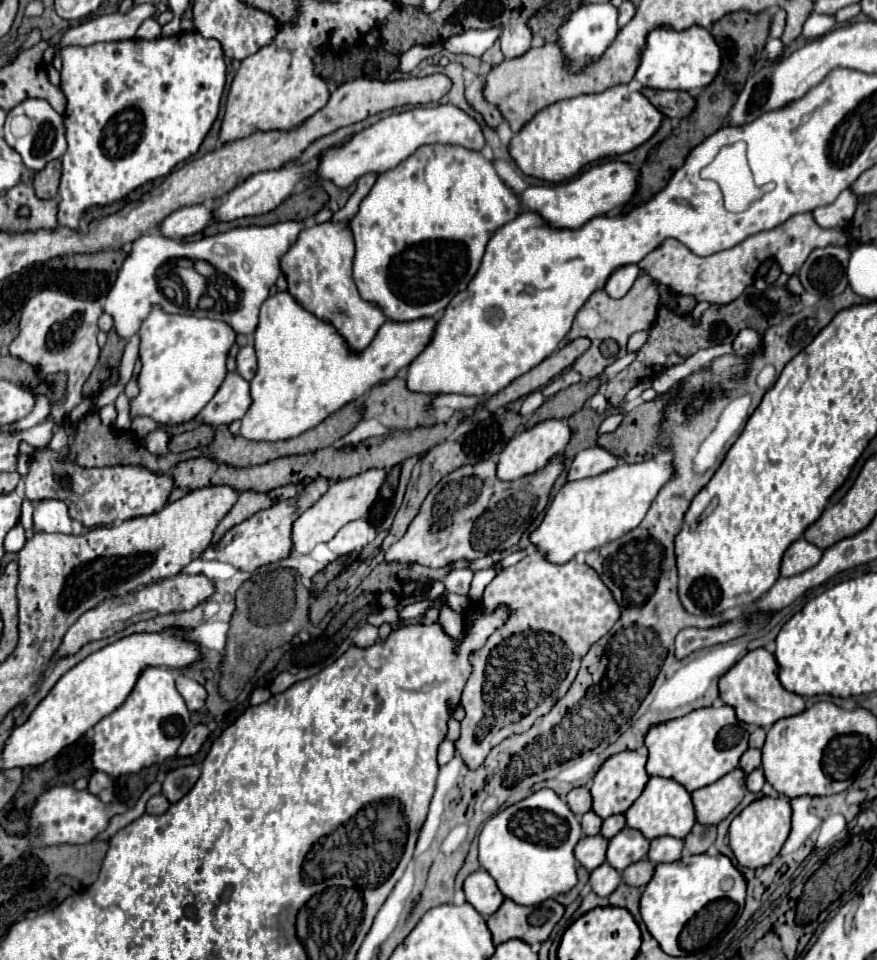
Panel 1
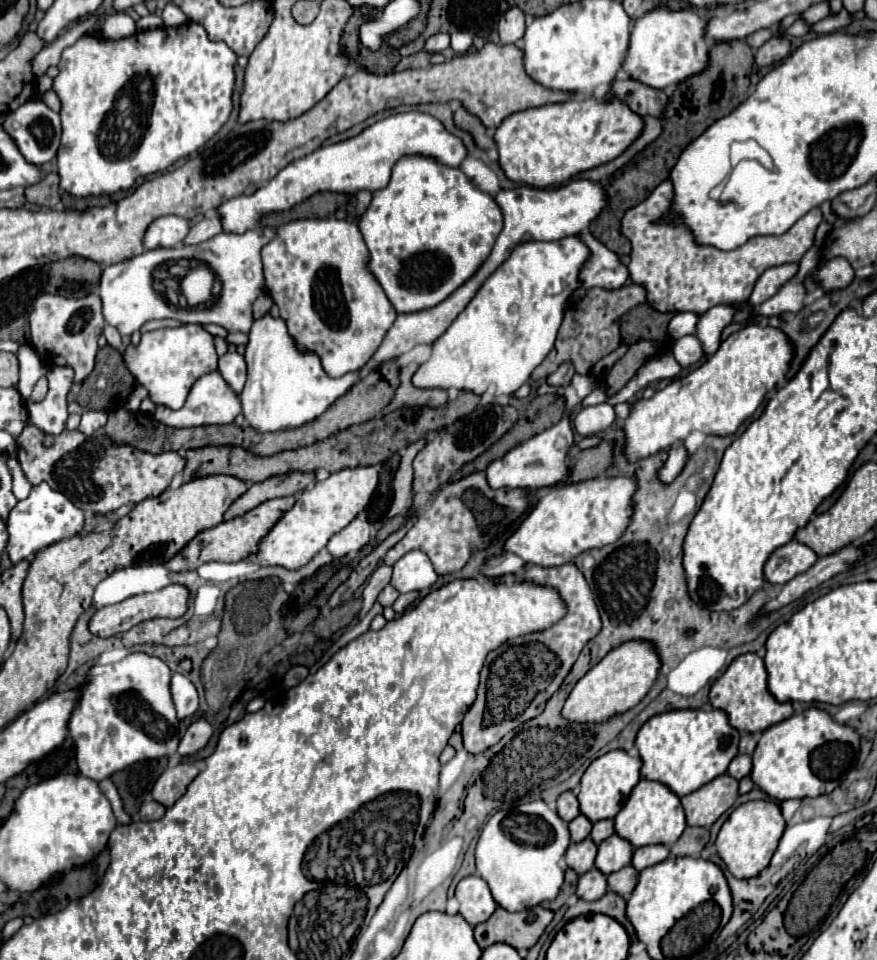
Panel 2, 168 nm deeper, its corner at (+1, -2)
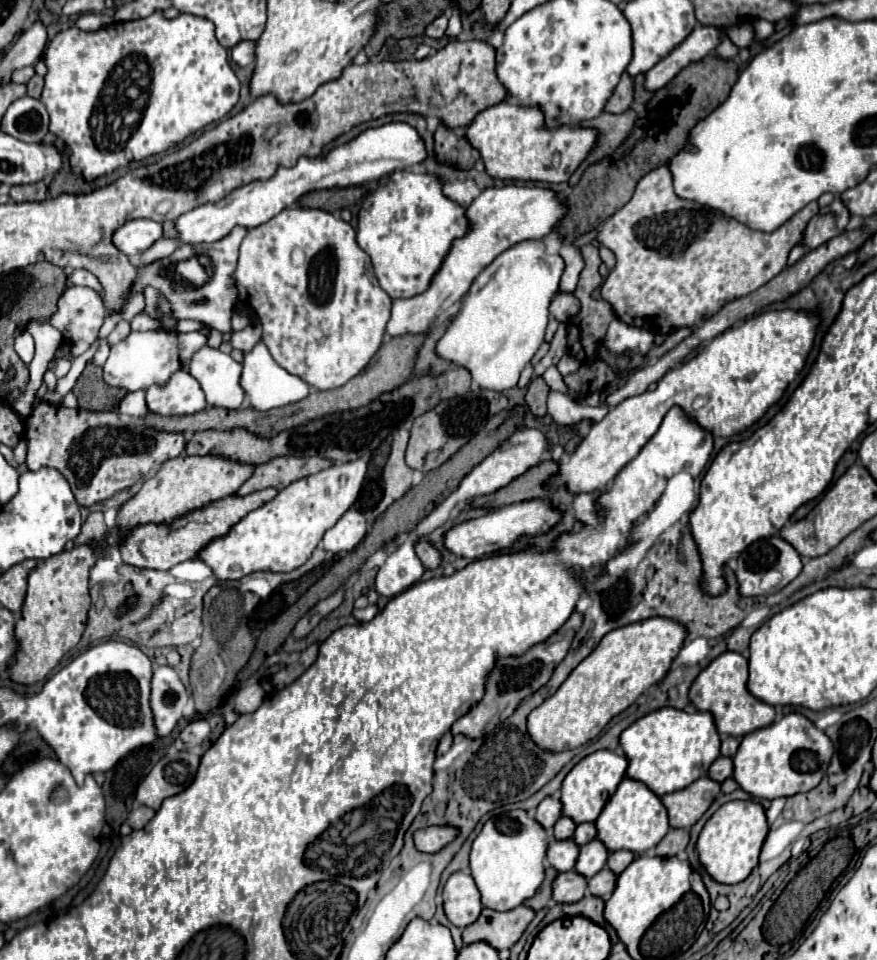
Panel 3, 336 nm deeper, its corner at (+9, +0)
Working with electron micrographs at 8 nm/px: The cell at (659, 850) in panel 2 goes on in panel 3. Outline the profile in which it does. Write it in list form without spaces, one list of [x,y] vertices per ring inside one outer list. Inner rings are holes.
[[[612,851],[612,853],[608,855],[606,867],[608,867],[610,871],[614,871],[616,875],[620,875],[632,861],[634,861],[634,853],[630,853],[630,851]]]

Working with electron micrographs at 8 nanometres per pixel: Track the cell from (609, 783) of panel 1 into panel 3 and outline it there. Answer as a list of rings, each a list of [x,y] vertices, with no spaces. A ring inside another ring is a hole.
[[[596,751],[586,755],[580,763],[574,765],[574,769],[562,781],[562,795],[560,795],[562,815],[570,817],[574,823],[596,821],[606,803],[606,797],[610,797],[616,791],[618,783],[624,779],[626,767],[628,767],[626,757],[620,757],[612,751]]]

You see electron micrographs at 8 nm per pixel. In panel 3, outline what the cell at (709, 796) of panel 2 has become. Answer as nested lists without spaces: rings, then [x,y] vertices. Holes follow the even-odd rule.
[[[702,777],[696,779],[690,787],[684,787],[682,791],[662,795],[660,801],[668,811],[670,827],[690,829],[718,795],[720,785],[714,783],[710,777]]]

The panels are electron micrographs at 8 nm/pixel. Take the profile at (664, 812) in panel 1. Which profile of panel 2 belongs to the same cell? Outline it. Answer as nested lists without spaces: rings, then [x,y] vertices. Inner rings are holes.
[[[640,779],[640,783],[632,789],[626,805],[614,817],[614,825],[616,825],[616,833],[628,839],[634,847],[644,847],[652,843],[662,843],[670,847],[674,845],[674,841],[678,841],[678,837],[686,829],[686,817],[680,797],[672,793],[664,783]]]

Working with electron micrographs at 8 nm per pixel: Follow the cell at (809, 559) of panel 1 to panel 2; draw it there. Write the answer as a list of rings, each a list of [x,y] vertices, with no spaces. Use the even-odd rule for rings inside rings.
[[[792,539],[790,543],[778,547],[770,555],[770,559],[764,565],[764,577],[770,583],[784,585],[796,575],[806,573],[816,561],[818,561],[818,555],[810,547]]]

